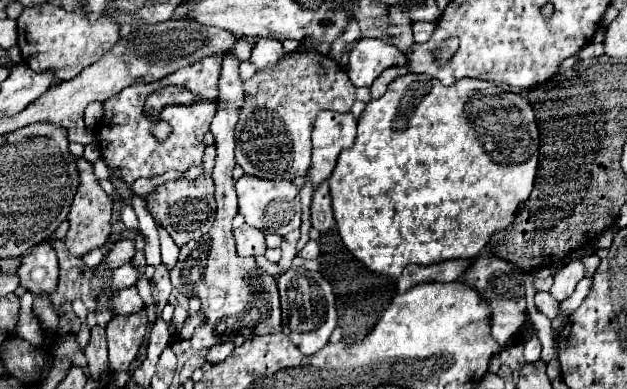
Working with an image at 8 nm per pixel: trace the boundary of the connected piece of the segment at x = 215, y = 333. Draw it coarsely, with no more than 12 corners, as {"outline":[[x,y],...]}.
{"outline":[[227,51],[211,123],[217,217],[181,247],[173,287],[201,299],[203,351],[281,331],[277,281],[239,257],[231,221],[245,91]]}

